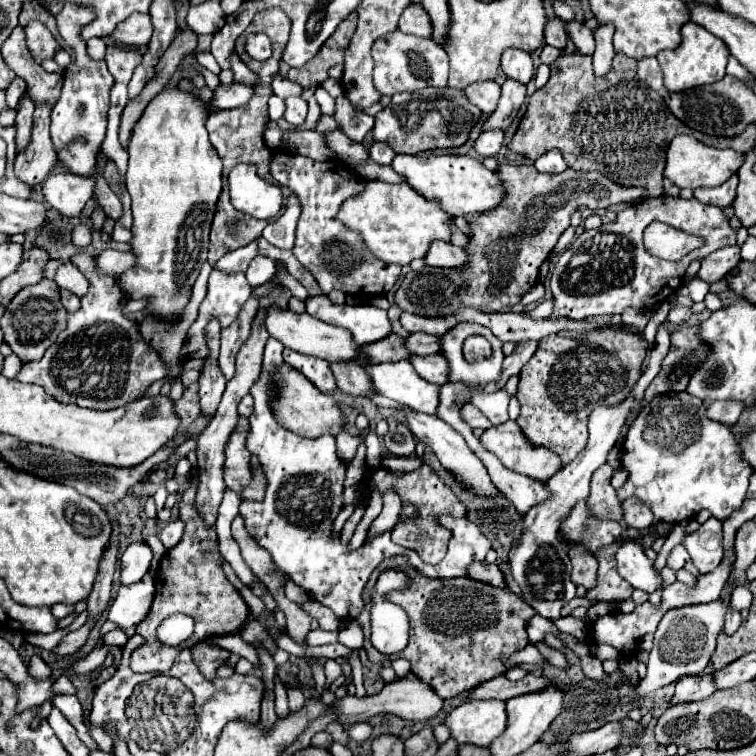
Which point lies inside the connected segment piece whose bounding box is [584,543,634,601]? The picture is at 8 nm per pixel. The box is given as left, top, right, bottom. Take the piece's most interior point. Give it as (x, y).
(609, 587)

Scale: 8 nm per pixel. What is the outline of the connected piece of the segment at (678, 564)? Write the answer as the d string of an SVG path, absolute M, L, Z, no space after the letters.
M676 545L676 547L672 549L666 565L672 567L672 569L682 569L682 565L684 565L688 559L690 559L690 555L686 553L686 549L682 549L682 545Z

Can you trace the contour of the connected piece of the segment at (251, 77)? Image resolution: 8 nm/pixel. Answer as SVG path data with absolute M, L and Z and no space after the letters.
M238 55L232 57L232 71L234 71L234 81L236 81L236 83L252 85L252 83L258 81L258 75L254 75L254 73L238 59Z

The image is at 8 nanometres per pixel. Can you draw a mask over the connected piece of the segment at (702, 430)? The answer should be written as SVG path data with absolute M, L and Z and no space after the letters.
M666 393L648 401L640 415L630 425L624 445L622 445L622 467L628 471L626 483L618 489L620 499L638 497L654 513L654 523L648 527L652 533L660 521L682 521L694 517L698 511L708 509L716 519L726 521L736 509L740 509L746 495L746 479L752 475L752 467L742 459L734 437L728 433L728 427L710 421L706 417L704 401L690 397L690 393Z

